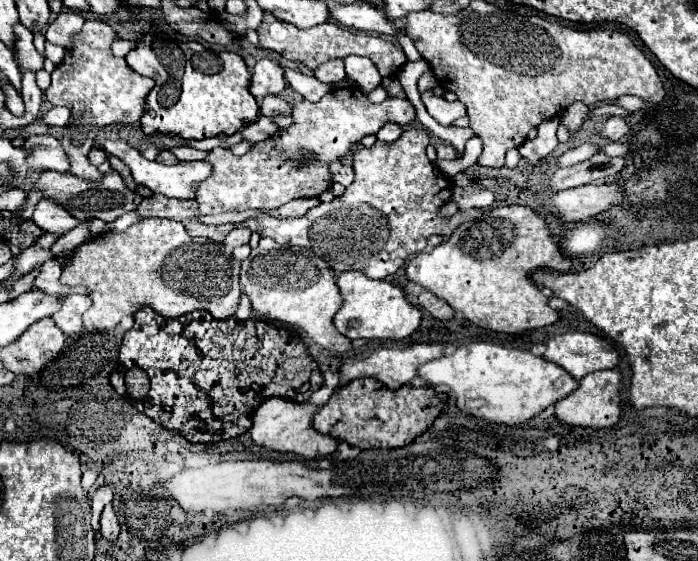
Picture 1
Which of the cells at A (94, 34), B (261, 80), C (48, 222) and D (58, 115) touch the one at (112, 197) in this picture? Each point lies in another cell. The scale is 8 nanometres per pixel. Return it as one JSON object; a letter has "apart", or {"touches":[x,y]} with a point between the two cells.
{"A":{"touches":[87,180]},"B":"apart","C":{"touches":[62,207]},"D":"apart"}

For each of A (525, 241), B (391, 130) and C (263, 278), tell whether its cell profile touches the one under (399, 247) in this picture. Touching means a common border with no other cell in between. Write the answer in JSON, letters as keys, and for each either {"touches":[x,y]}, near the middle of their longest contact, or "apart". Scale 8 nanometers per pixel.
{"A":{"touches":[456,228]},"B":{"touches":[393,141]},"C":{"touches":[303,247]}}

